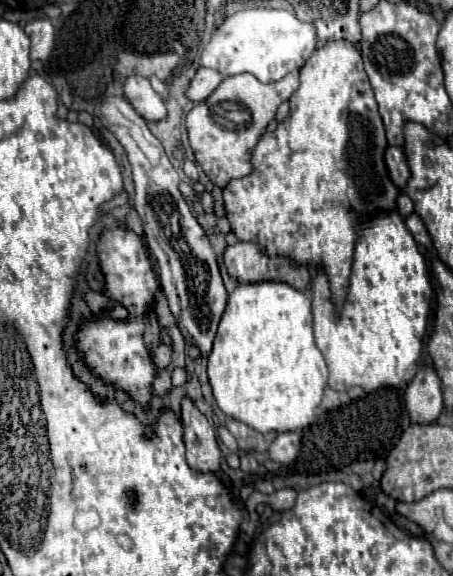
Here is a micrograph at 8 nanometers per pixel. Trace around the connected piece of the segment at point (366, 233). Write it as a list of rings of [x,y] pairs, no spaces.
[[[397,213],[379,215],[361,223],[359,239],[355,245],[355,259],[351,271],[349,293],[341,311],[335,311],[329,299],[329,283],[323,271],[313,277],[313,329],[315,341],[329,367],[329,387],[335,391],[349,391],[349,387],[363,387],[367,393],[381,387],[405,389],[421,369],[423,335],[427,329],[427,315],[431,305],[431,281],[423,255],[417,249],[415,239],[403,225]]]

